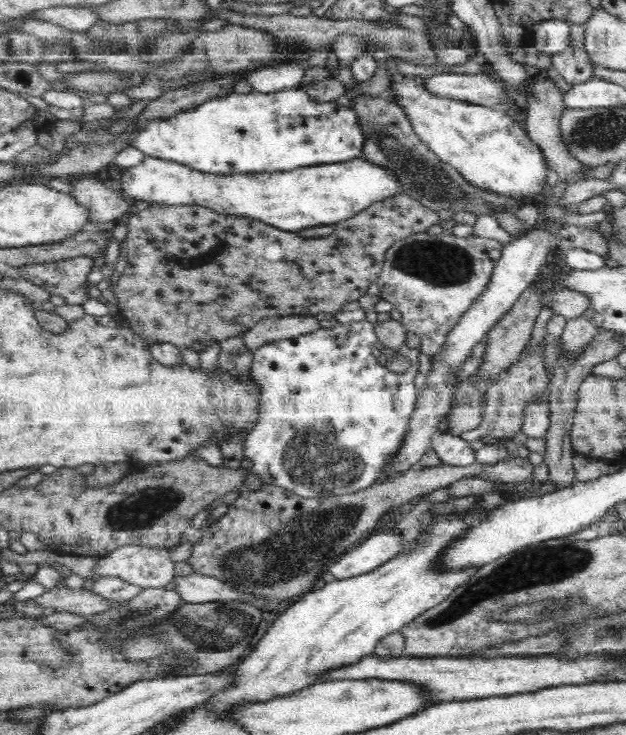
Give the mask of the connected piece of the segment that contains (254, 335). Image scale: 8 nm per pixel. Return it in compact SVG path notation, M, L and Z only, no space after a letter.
M284 316L284 318L264 318L257 322L243 335L243 342L248 350L254 351L266 342L276 342L310 334L320 329L320 321L314 316Z

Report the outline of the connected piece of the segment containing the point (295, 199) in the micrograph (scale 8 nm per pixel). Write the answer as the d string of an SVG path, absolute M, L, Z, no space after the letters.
M147 156L140 163L127 169L132 178L122 178L122 190L134 202L162 202L170 206L198 204L219 214L252 218L294 233L296 230L338 223L372 203L404 193L404 187L390 171L372 165L361 157L328 165L254 174L200 173L178 162L152 156Z

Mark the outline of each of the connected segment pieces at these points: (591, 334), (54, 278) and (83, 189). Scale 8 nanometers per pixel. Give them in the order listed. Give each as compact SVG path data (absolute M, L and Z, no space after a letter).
M582 315L567 321L561 334L562 355L573 357L581 351L599 332L591 318Z
M88 257L58 259L43 263L28 263L19 267L21 276L51 292L62 296L67 304L83 305L88 297L88 282L93 260Z
M75 176L67 180L73 182L74 190L71 195L89 212L92 226L98 222L126 220L127 216L136 210L119 192L110 190L106 184L94 178Z

